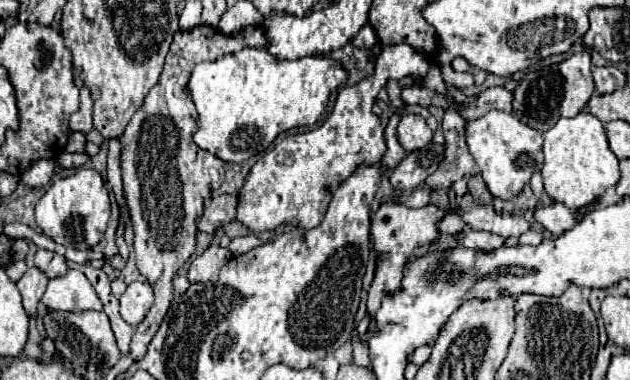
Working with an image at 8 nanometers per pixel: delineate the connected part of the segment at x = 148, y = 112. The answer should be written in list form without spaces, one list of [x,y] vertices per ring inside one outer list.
[[[208,25],[178,31],[170,45],[160,81],[144,97],[142,107],[134,113],[122,135],[122,179],[124,197],[134,225],[136,265],[156,295],[152,309],[132,337],[130,355],[134,361],[146,355],[146,349],[170,307],[172,277],[194,253],[196,219],[202,215],[204,201],[208,201],[210,193],[224,183],[224,163],[192,141],[192,133],[196,131],[196,109],[186,93],[188,77],[200,61],[216,61],[224,55],[238,53],[244,47],[262,45],[266,45],[266,37],[260,27],[246,27],[230,37]]]

